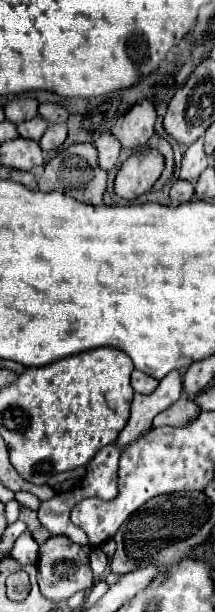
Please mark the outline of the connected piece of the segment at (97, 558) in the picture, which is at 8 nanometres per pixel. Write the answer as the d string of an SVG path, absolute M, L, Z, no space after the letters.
M92 547L92 551L90 551L90 561L92 561L92 571L94 571L94 575L100 579L100 577L104 575L106 565L108 565L108 559L106 559L104 551L102 551L100 547Z

